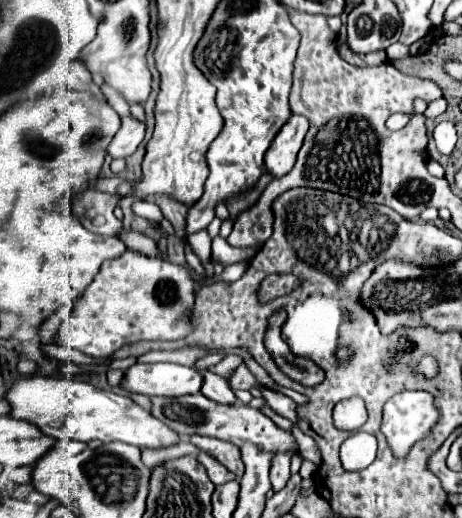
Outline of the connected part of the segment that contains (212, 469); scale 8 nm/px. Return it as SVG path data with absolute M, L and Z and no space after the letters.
M200 452L198 462L206 468L208 478L210 478L212 484L224 484L224 482L234 480L234 474L228 468L224 468L218 460L214 460L214 456L210 456L208 452Z

